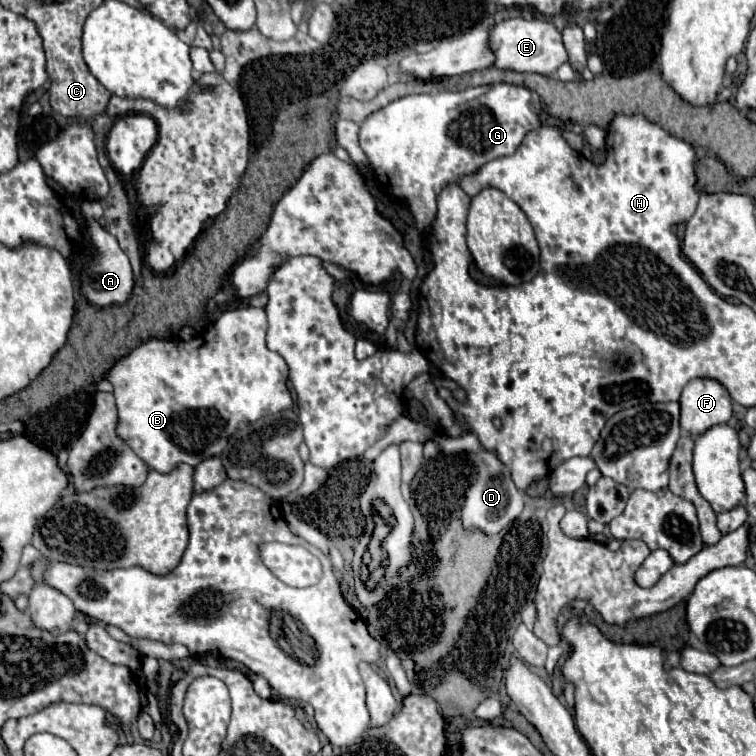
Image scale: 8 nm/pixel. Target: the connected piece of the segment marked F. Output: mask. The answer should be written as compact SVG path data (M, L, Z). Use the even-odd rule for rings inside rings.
M695 378L681 392L681 426L699 436L715 424L729 422L733 416L733 400L719 384L711 378Z

